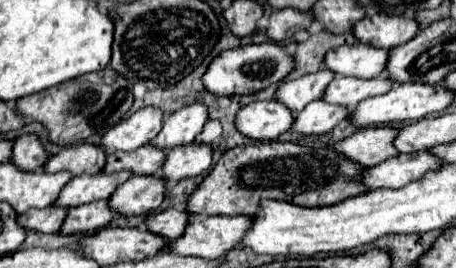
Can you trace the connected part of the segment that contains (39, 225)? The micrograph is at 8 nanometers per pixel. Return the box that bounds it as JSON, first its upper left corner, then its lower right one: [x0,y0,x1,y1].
[16,208,66,234]

